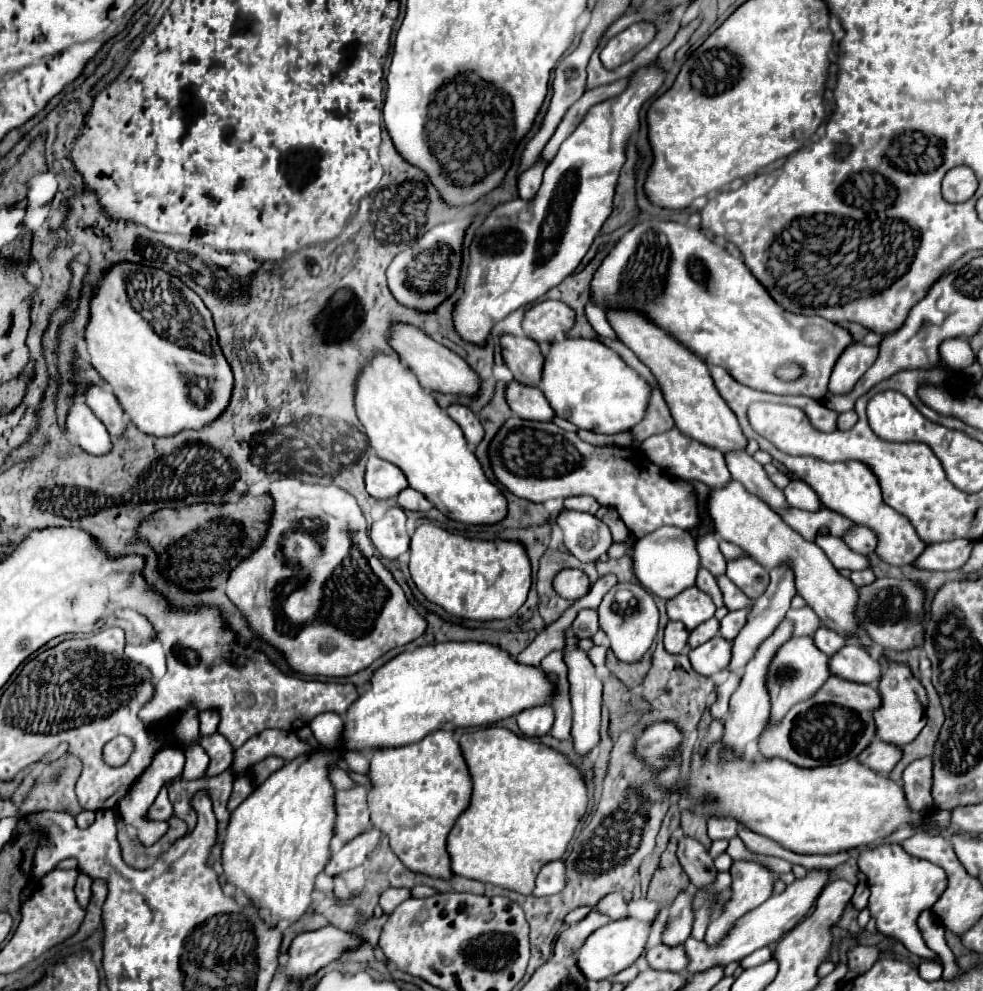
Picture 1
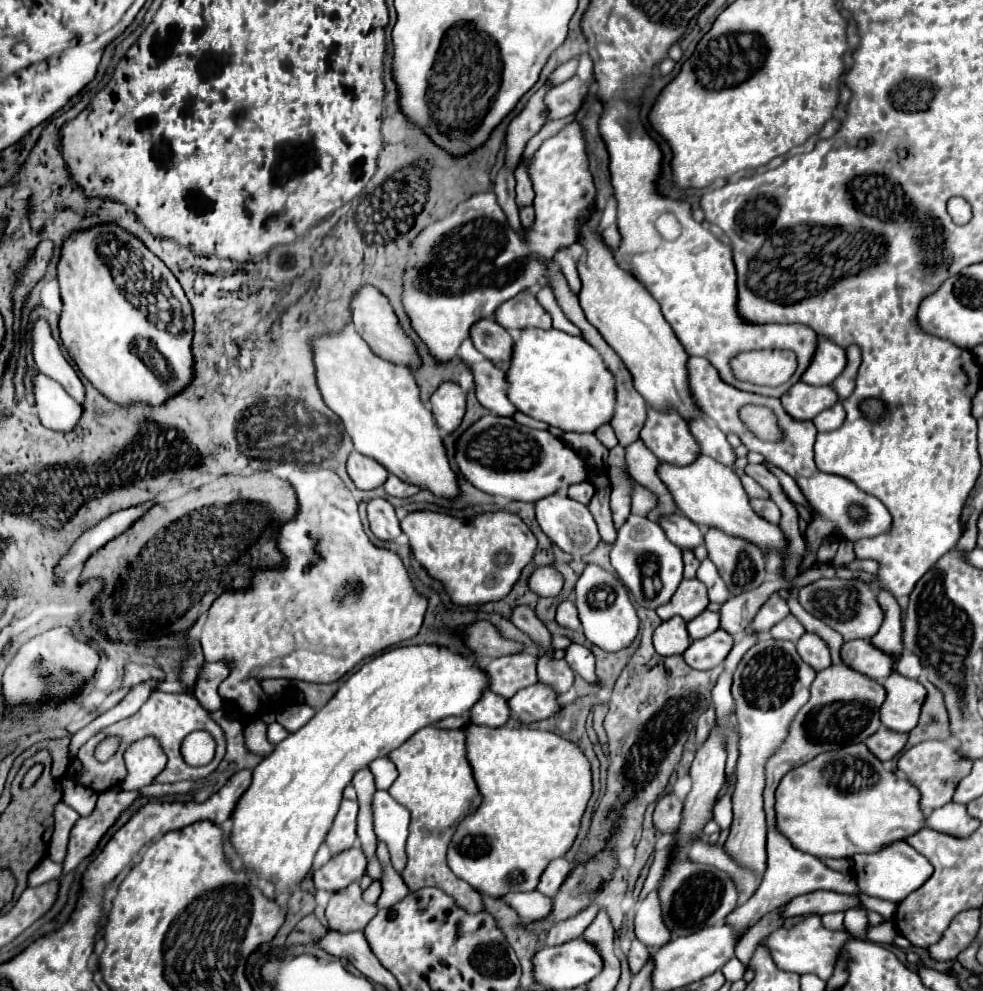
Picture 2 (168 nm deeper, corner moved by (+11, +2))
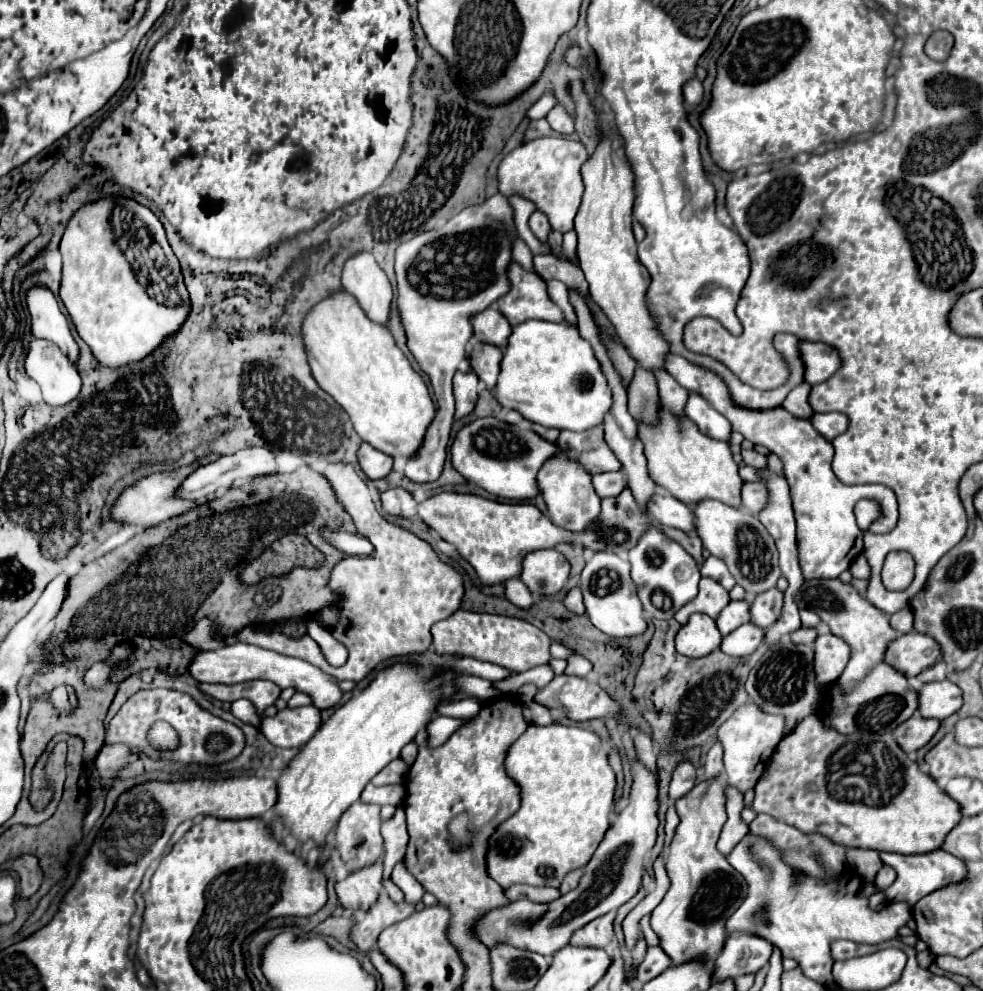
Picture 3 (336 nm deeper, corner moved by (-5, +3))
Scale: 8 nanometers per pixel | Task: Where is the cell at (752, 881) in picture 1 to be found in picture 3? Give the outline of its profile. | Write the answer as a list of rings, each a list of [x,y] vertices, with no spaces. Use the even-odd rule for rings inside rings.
[[[790,637],[780,639],[752,667],[744,689],[748,697],[752,699],[752,703],[758,705],[764,713],[770,713],[770,715],[776,713],[784,717],[782,737],[788,737],[800,725],[800,721],[816,713],[820,703],[820,689],[818,689],[816,671],[814,671],[814,649],[810,645],[798,645],[790,641]]]

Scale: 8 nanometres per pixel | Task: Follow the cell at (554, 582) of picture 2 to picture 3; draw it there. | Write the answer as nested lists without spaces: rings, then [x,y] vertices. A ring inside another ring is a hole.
[[[556,549],[532,551],[524,559],[522,581],[532,591],[532,595],[556,595],[562,591],[570,577],[570,563]]]

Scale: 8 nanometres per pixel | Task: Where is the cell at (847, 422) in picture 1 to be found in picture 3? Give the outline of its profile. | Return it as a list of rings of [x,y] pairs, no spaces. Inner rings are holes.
[[[816,413],[812,415],[810,423],[818,429],[818,433],[822,433],[828,441],[832,441],[834,437],[838,437],[840,433],[844,433],[844,429],[848,429],[848,417],[844,413]]]

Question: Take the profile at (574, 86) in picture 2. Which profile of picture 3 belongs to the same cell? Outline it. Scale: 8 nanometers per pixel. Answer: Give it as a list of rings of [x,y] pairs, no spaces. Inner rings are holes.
[[[560,103],[552,107],[552,111],[546,115],[546,121],[548,121],[550,127],[552,127],[554,131],[558,131],[558,133],[570,135],[570,133],[574,131],[574,127],[572,127],[572,117],[568,115],[566,107],[560,105]]]

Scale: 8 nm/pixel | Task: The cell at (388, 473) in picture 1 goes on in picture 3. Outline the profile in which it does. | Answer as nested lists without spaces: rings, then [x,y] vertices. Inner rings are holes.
[[[368,443],[360,445],[358,451],[358,459],[360,459],[360,467],[362,471],[368,475],[368,479],[376,481],[376,479],[384,479],[390,475],[392,471],[392,457],[388,457],[386,453],[380,453],[378,449],[374,449]]]

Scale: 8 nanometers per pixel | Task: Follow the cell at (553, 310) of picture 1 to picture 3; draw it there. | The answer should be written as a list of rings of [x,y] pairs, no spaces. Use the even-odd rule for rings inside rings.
[[[512,263],[508,269],[512,277],[512,293],[504,295],[498,301],[500,311],[510,321],[510,325],[520,325],[528,319],[544,319],[562,323],[562,309],[552,303],[546,293],[546,283],[540,275],[524,271],[518,263]]]

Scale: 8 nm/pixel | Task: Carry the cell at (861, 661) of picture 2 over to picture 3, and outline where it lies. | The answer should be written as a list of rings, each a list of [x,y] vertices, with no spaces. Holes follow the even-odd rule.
[[[904,633],[888,643],[884,653],[884,663],[894,667],[906,677],[916,677],[922,669],[936,663],[940,657],[940,647],[932,637],[922,633]]]

